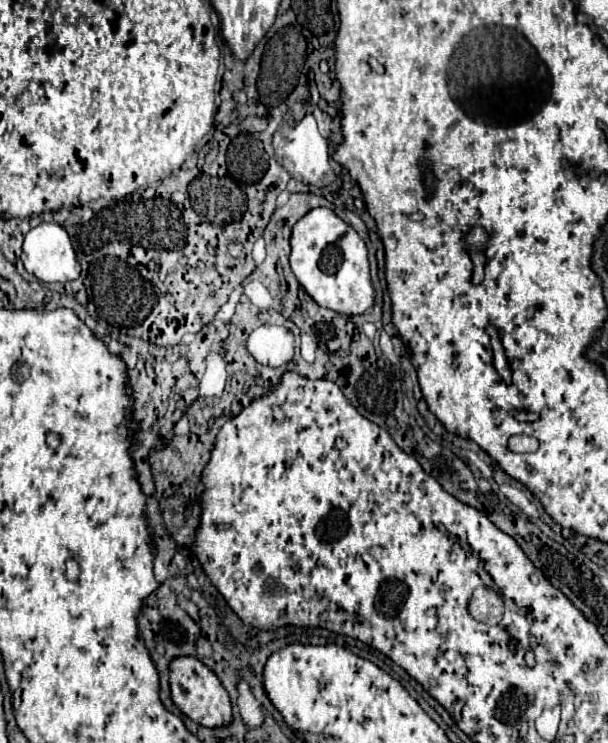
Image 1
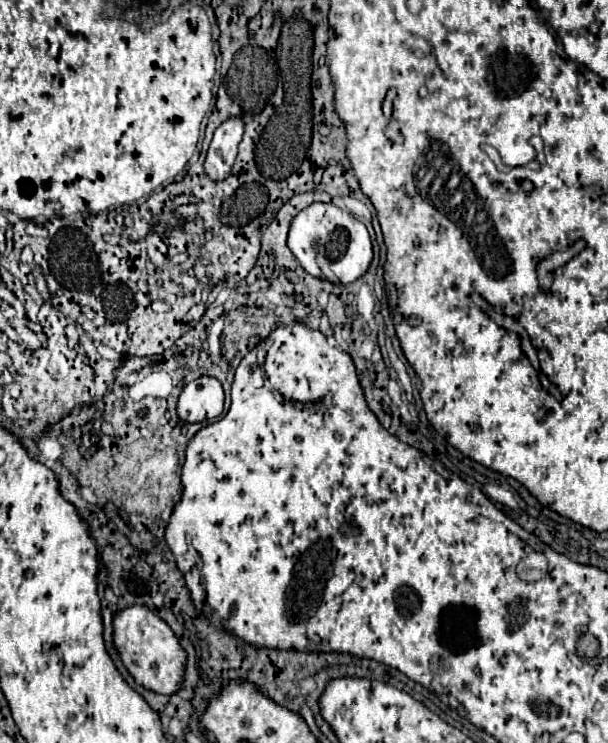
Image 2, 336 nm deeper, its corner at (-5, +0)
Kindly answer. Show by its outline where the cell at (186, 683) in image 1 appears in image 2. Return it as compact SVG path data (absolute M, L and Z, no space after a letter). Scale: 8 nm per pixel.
M133 605L117 613L113 625L113 641L121 655L121 661L139 685L161 695L175 695L179 689L183 689L187 653L171 627L161 617L157 617L151 609L143 605Z

